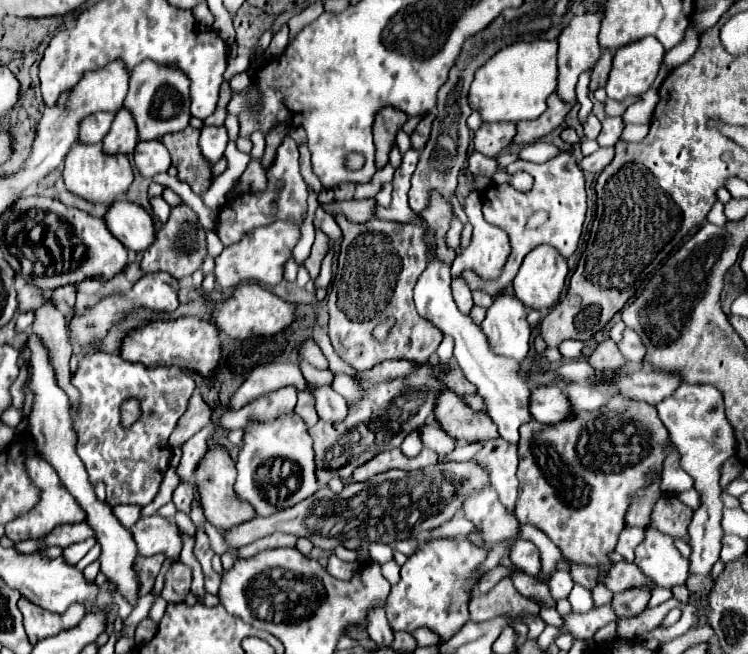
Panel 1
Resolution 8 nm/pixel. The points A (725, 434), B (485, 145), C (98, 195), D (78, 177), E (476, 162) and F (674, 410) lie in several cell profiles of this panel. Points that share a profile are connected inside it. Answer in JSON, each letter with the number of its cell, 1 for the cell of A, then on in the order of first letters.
{"A":1,"B":2,"C":3,"D":3,"E":4,"F":1}

